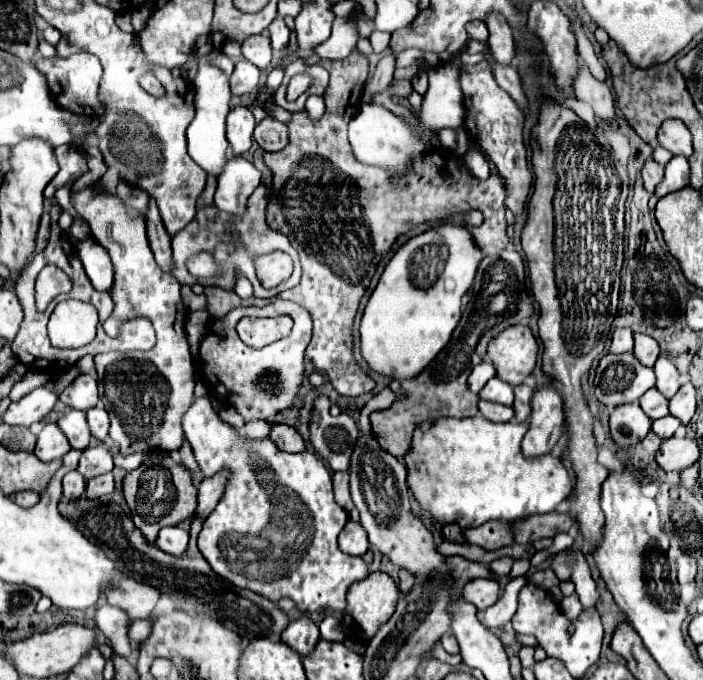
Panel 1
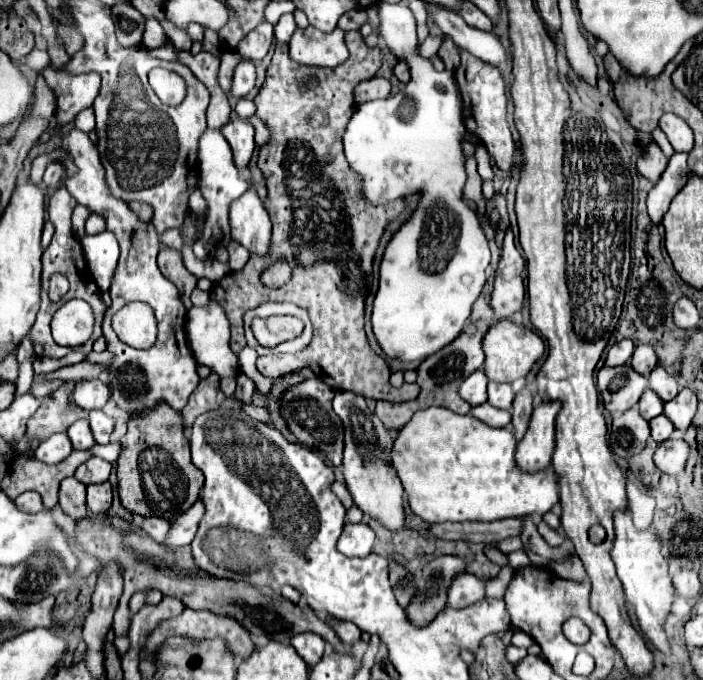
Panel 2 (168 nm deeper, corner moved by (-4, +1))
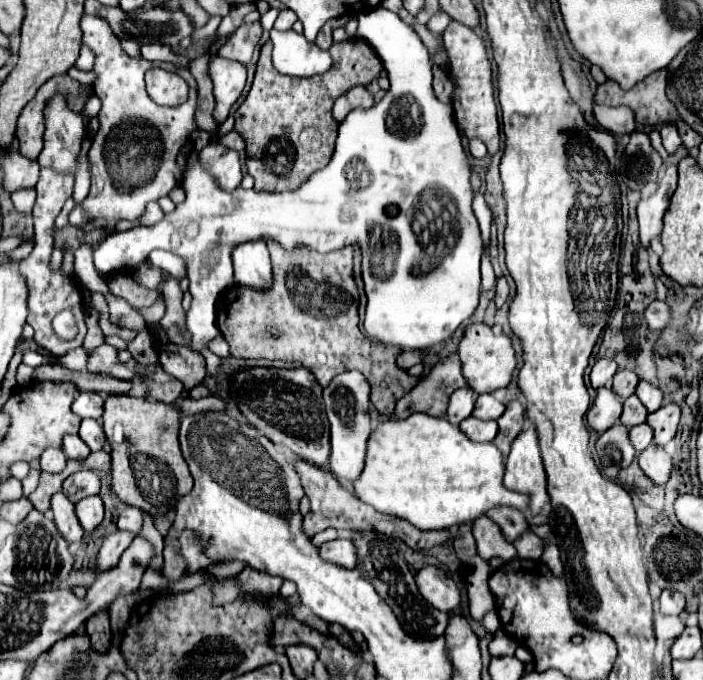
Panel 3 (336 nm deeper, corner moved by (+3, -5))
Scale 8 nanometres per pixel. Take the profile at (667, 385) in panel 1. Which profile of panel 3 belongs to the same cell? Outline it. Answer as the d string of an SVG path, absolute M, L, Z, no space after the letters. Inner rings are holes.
M639 382L639 384L637 384L635 394L639 396L641 404L643 404L649 412L657 410L657 408L661 406L661 402L663 402L663 392L661 392L657 386L647 384L647 382Z

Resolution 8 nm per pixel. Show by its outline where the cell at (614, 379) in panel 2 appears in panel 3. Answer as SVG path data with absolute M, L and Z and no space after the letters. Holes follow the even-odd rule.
M603 386L597 390L593 406L587 412L587 424L597 434L609 430L615 422L619 422L623 408L623 400L611 390L611 386Z

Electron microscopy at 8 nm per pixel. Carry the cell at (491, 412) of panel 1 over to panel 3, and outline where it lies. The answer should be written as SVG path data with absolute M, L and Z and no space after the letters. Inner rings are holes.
M473 416L463 420L459 424L459 428L473 442L491 442L495 438L495 434L497 434L497 422L493 422L493 420L483 422L483 420L477 420Z

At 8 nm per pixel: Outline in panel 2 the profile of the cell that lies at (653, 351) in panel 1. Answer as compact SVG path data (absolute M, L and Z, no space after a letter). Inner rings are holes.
M644 344L644 346L636 346L634 354L632 354L632 366L636 372L648 376L658 364L658 358L656 358L656 352L652 350L652 346Z

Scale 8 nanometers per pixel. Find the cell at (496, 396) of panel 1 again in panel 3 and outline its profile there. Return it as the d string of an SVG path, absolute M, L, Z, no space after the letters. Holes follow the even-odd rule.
M479 394L471 414L477 416L479 420L497 420L503 414L503 410L505 410L505 406L501 402L497 402L493 398L493 394Z

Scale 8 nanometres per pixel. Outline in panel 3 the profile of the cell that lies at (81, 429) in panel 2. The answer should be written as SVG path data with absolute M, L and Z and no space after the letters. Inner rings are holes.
M67 434L63 438L63 450L67 458L75 458L75 460L85 460L91 454L89 446L77 434Z

